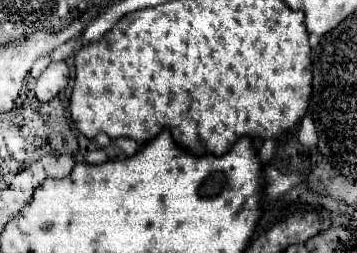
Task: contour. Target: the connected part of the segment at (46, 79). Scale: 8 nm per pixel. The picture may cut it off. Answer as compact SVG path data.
M53 61L37 79L35 83L35 95L39 101L47 103L61 91L65 91L69 83L69 67L65 61Z

